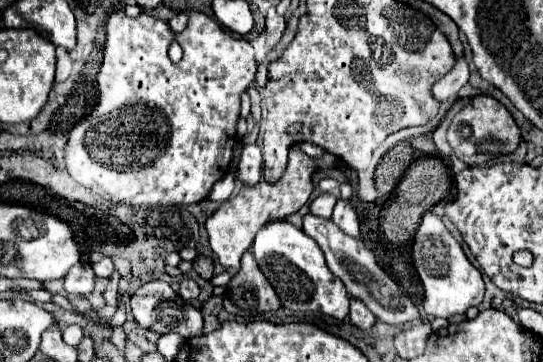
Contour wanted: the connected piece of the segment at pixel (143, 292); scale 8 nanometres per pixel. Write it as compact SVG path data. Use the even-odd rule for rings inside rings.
M149 280L143 284L133 296L131 296L131 310L135 316L135 322L147 330L153 330L157 334L177 332L185 340L191 336L197 336L203 332L203 316L201 312L191 304L185 302L167 282L163 280Z

